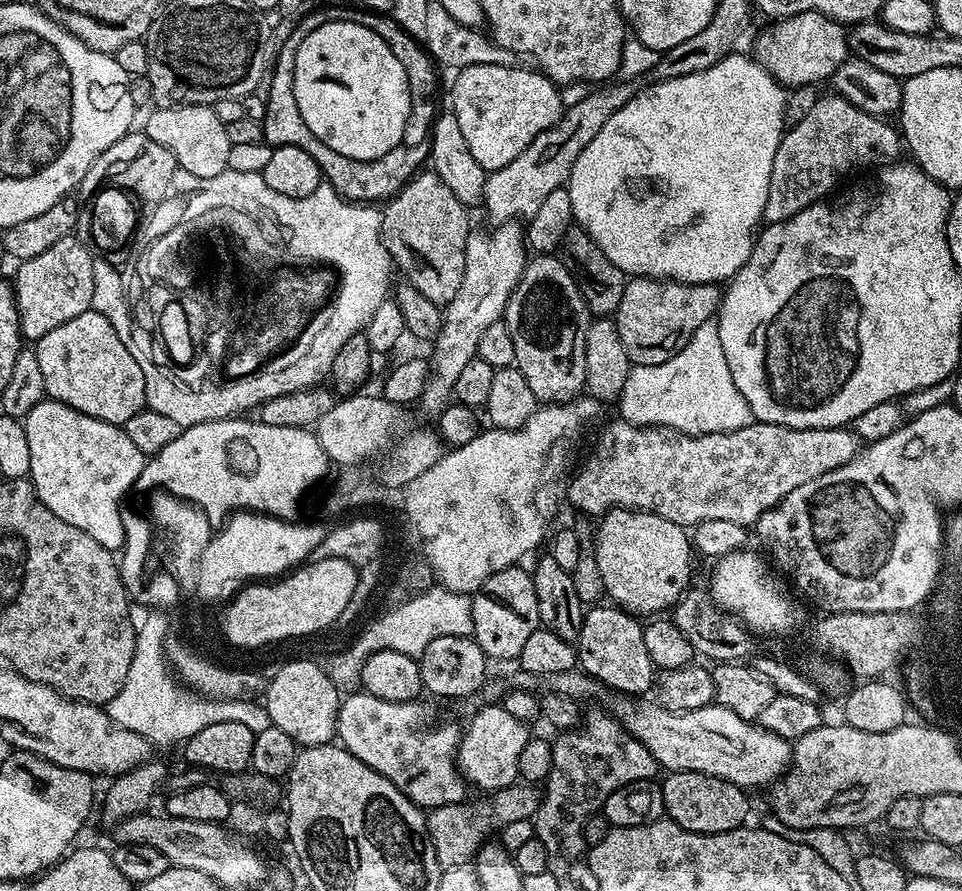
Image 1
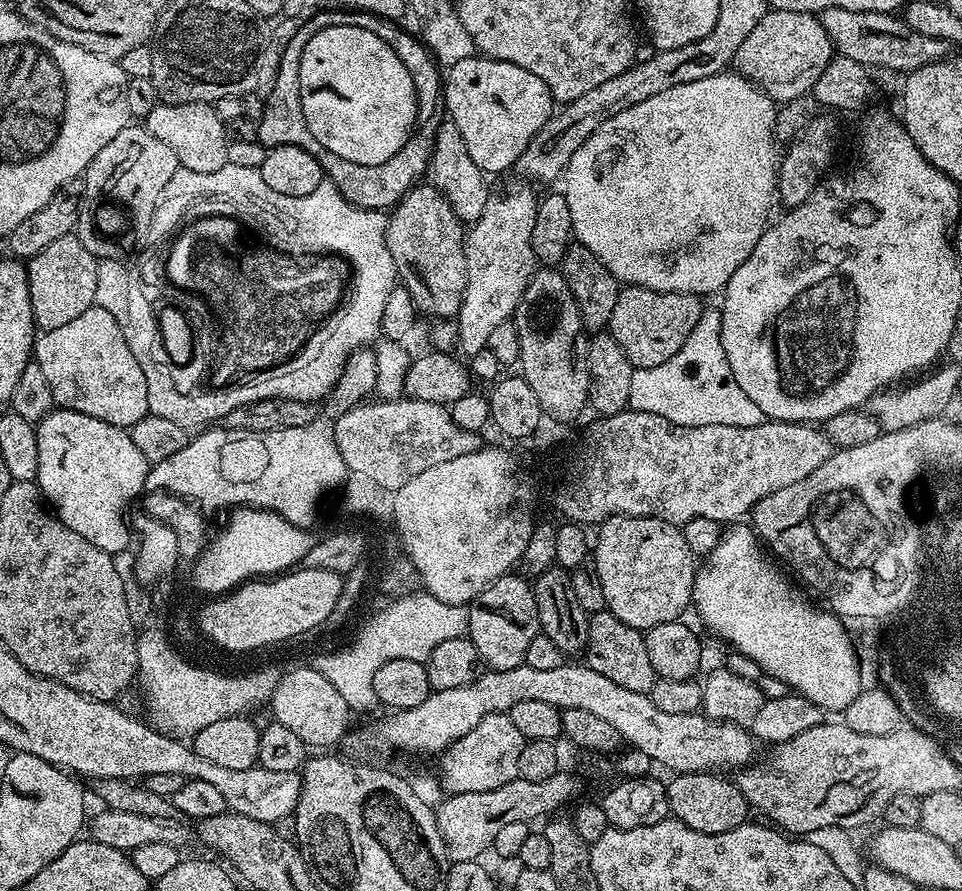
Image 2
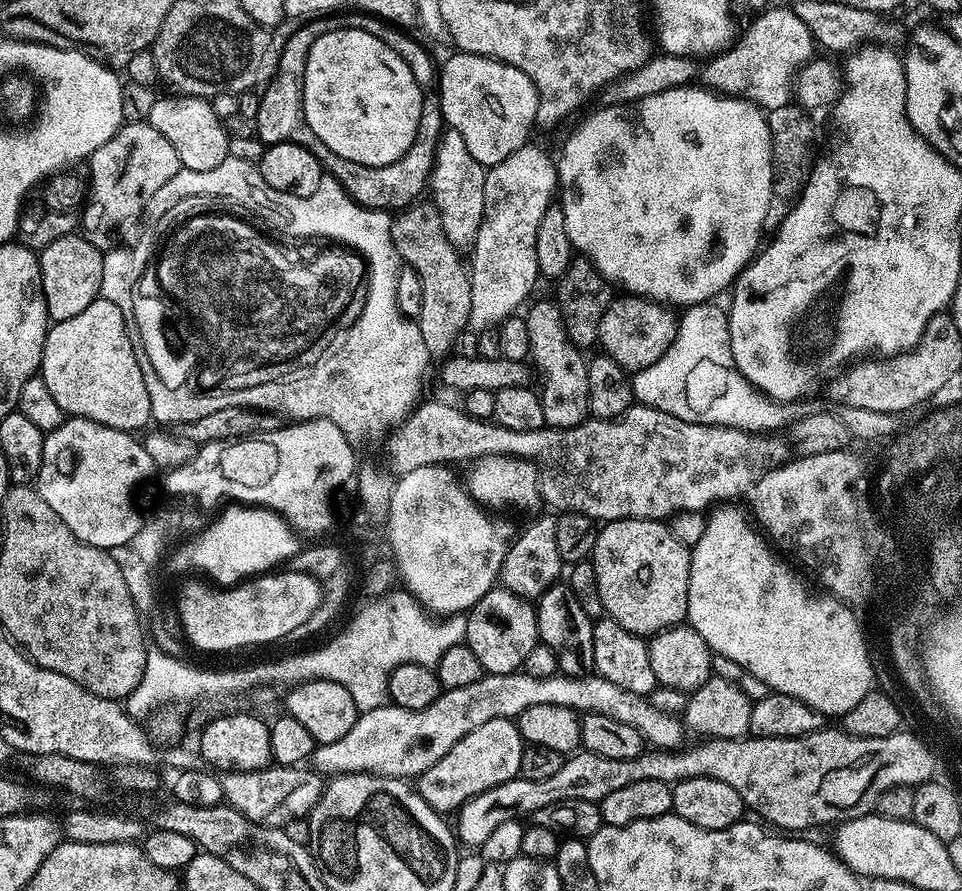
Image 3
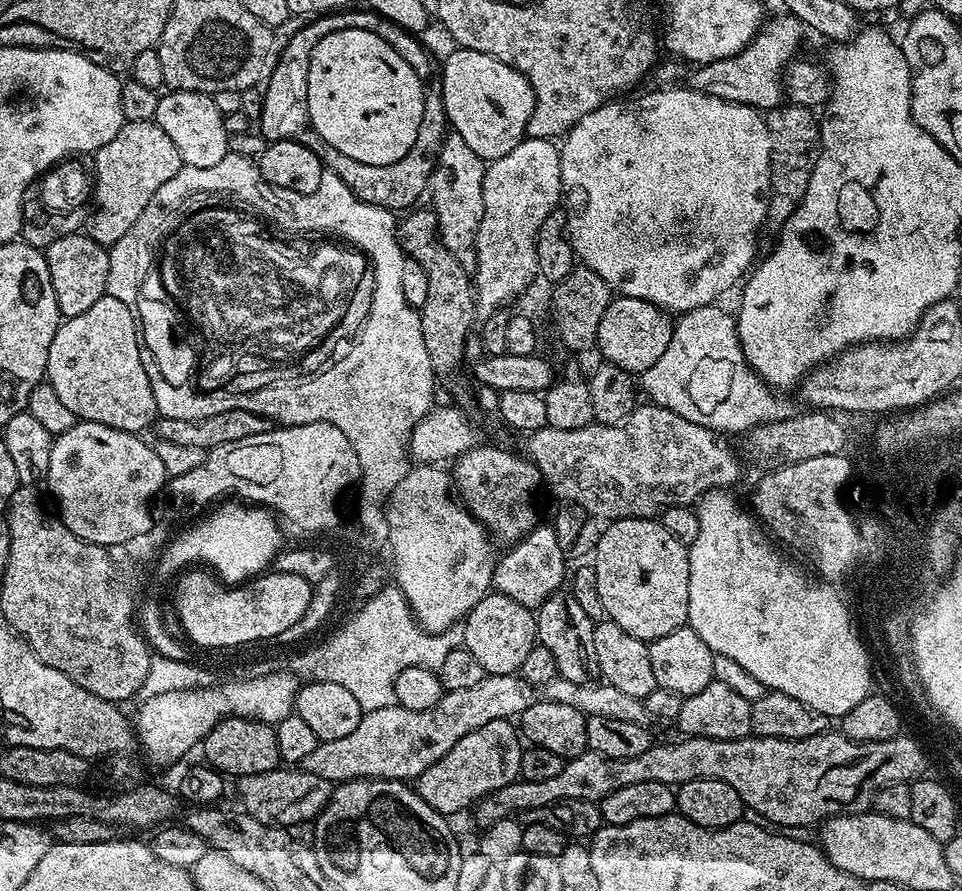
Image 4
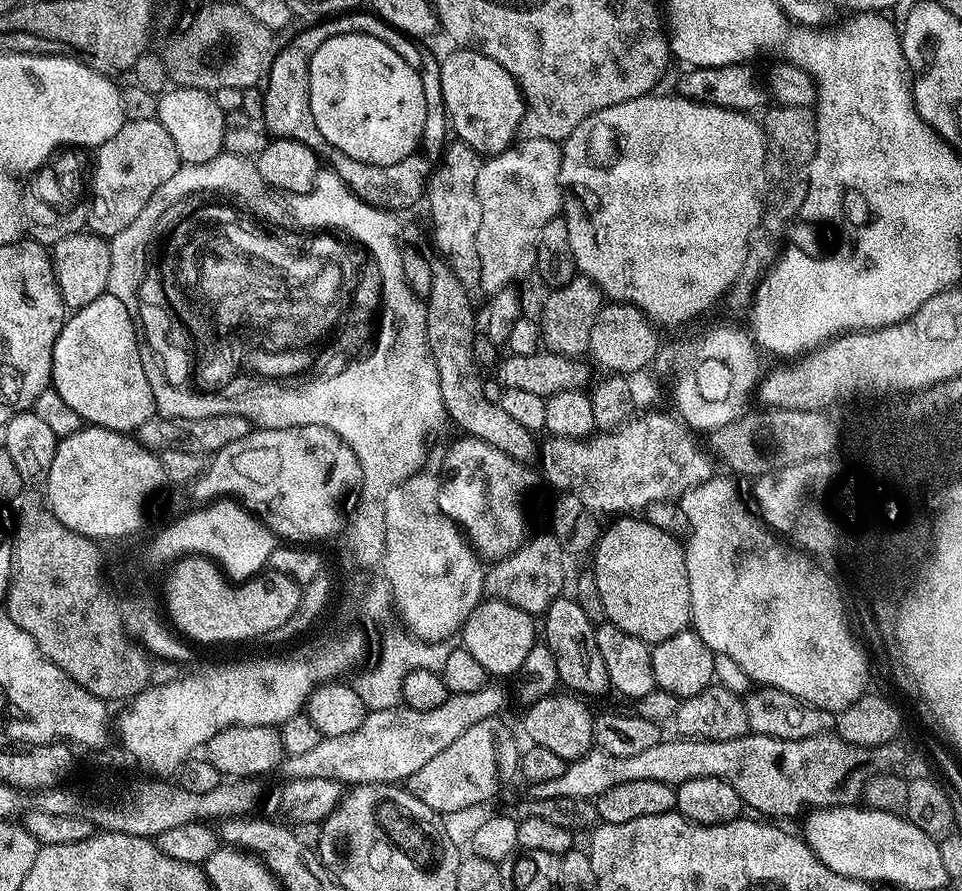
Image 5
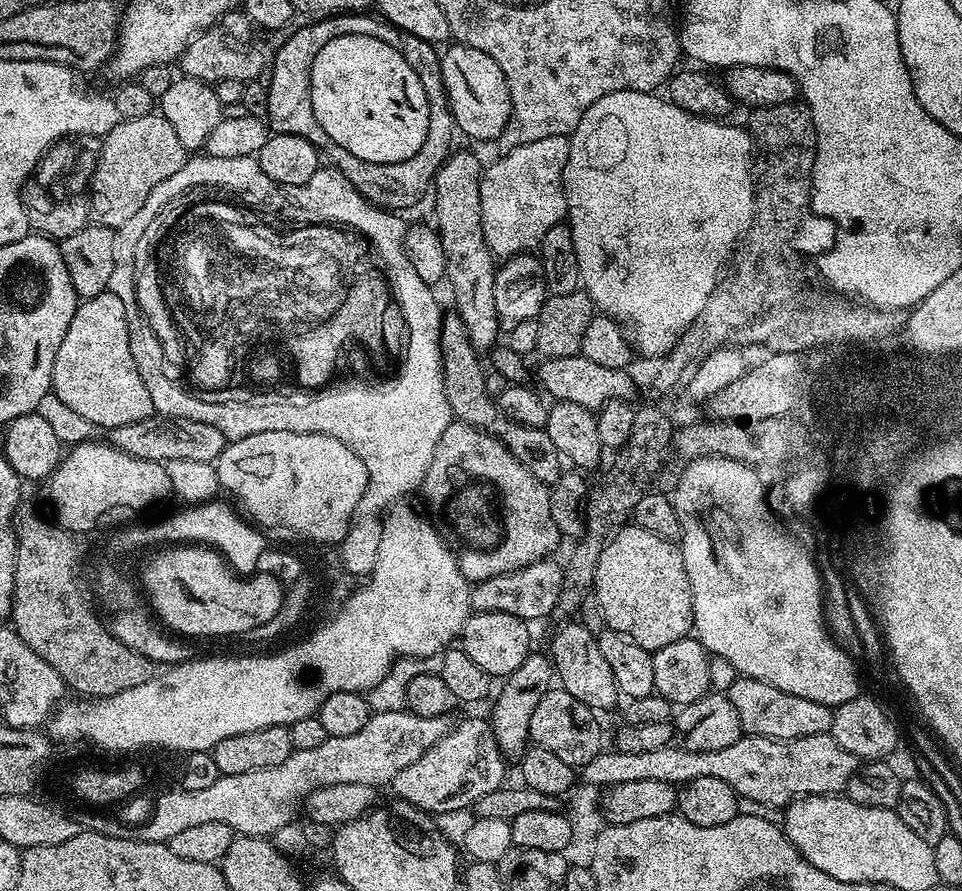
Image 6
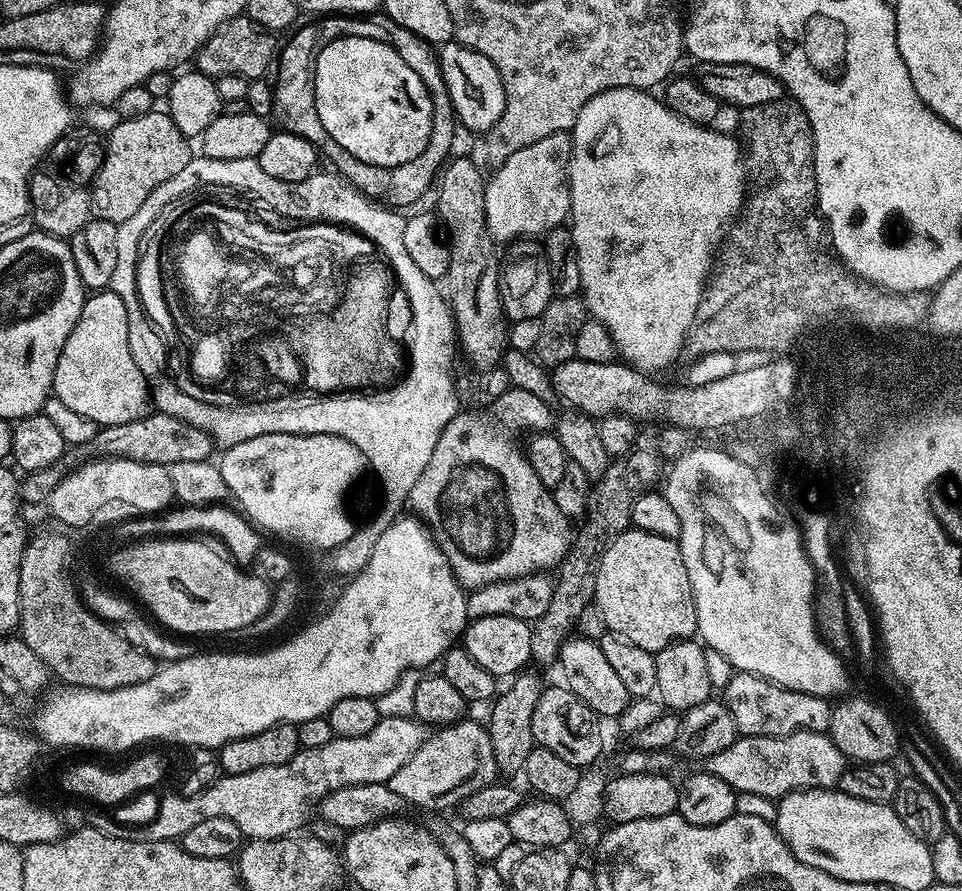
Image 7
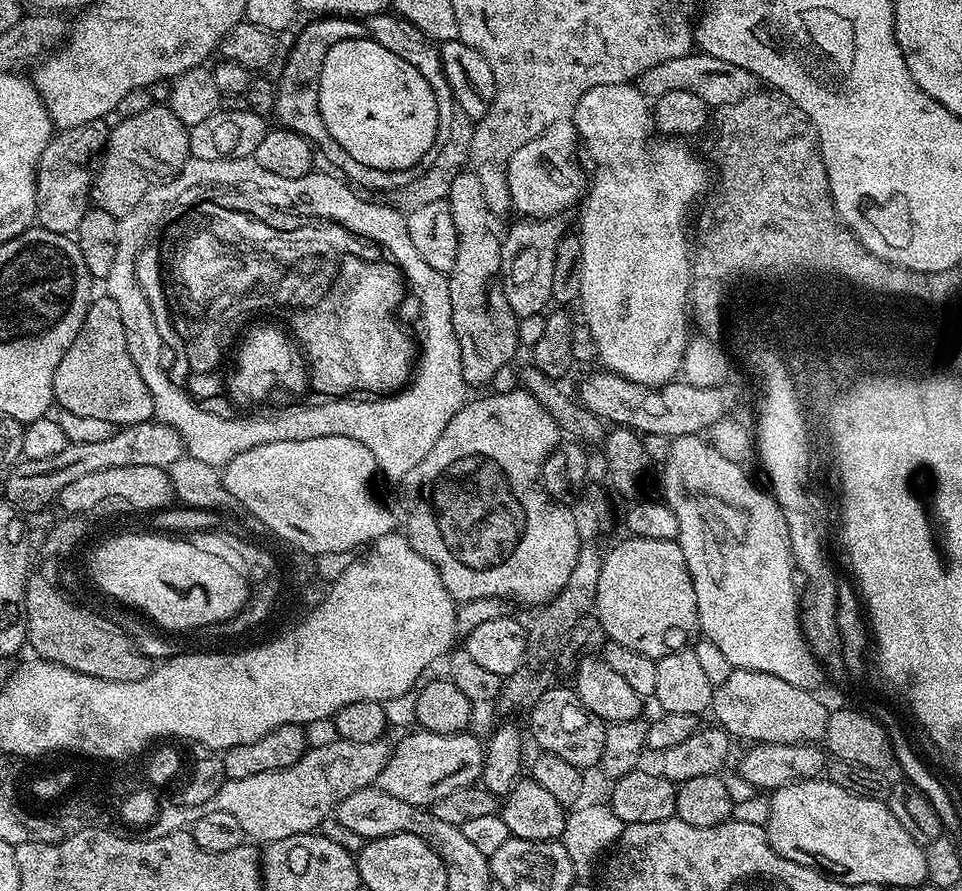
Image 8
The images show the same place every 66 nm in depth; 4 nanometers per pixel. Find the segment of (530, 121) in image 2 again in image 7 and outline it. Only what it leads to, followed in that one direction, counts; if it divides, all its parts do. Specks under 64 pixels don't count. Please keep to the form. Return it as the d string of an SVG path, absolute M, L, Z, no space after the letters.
M449 42L439 45L438 55L442 66L442 78L446 78L446 90L450 94L452 103L451 111L457 121L464 124L475 134L483 134L494 126L494 122L502 116L502 110L506 106L506 94L502 86L502 78L486 58L486 54L478 54L478 50L466 47L459 42Z

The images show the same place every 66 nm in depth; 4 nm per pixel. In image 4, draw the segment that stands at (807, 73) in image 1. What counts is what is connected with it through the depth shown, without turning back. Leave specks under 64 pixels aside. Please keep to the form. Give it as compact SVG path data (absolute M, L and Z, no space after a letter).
M780 14L780 17L772 25L770 24L767 25L768 32L767 28L761 31L738 54L699 65L690 81L692 91L731 104L745 104L757 110L777 108L784 96L784 88L781 84L784 69L797 55L795 52L800 44L802 25L800 21L787 14Z

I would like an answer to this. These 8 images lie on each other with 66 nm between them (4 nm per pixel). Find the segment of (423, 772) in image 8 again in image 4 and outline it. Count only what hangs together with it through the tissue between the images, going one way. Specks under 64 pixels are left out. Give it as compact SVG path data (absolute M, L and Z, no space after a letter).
M491 720L454 742L446 755L416 777L414 791L441 816L452 818L455 812L471 809L490 793L502 790L502 786L516 783L520 774L522 740L517 729L510 725L508 720Z

